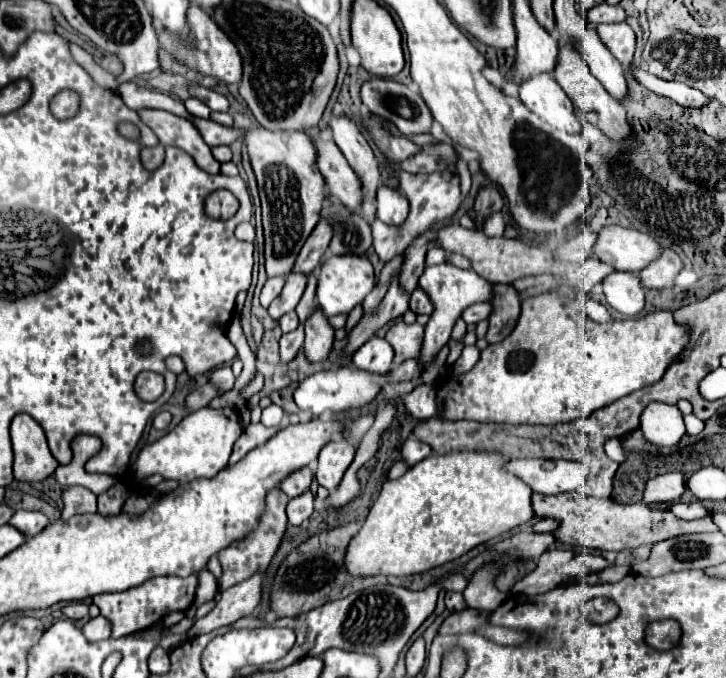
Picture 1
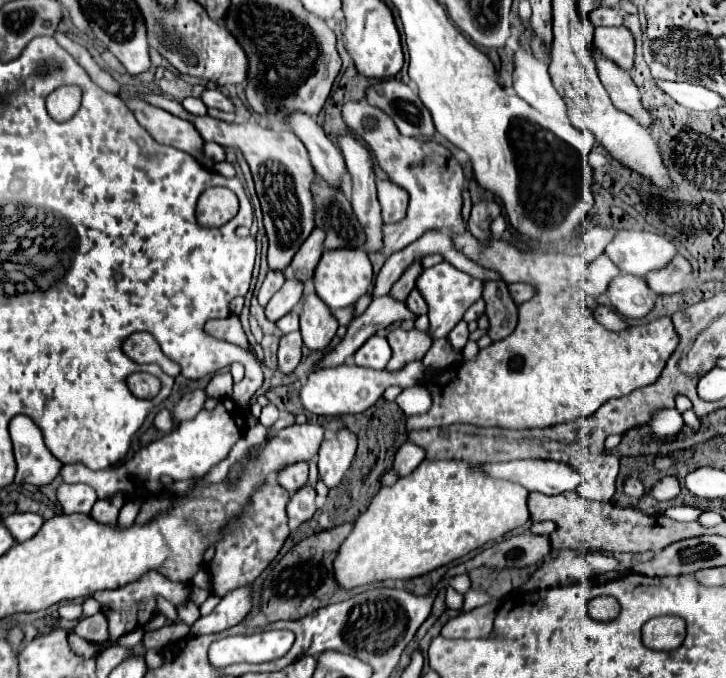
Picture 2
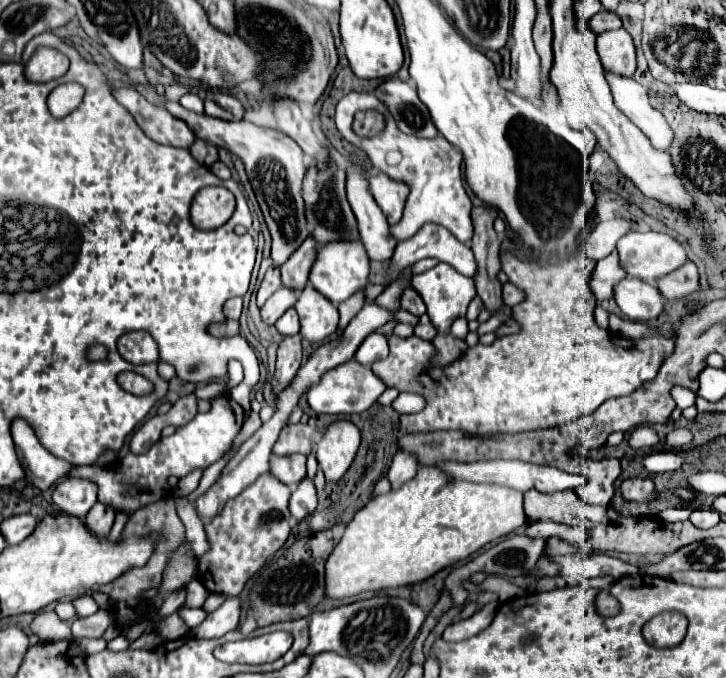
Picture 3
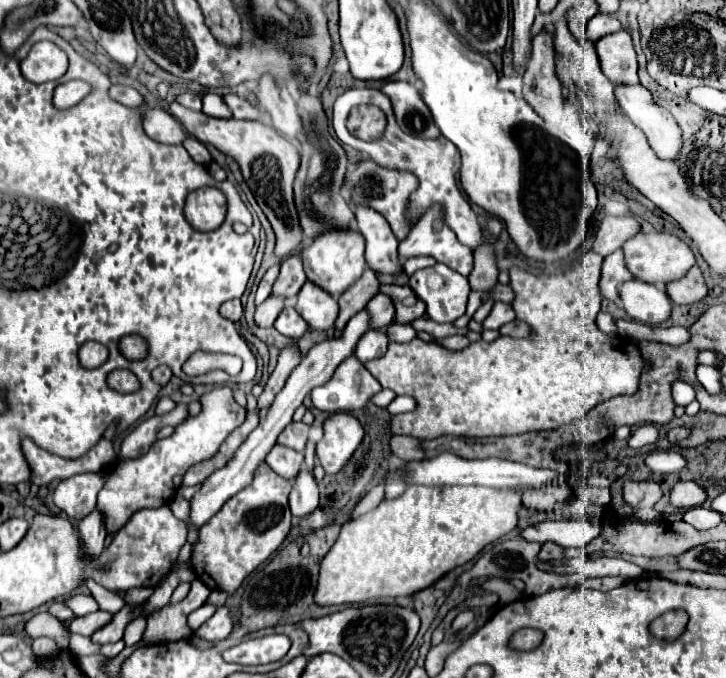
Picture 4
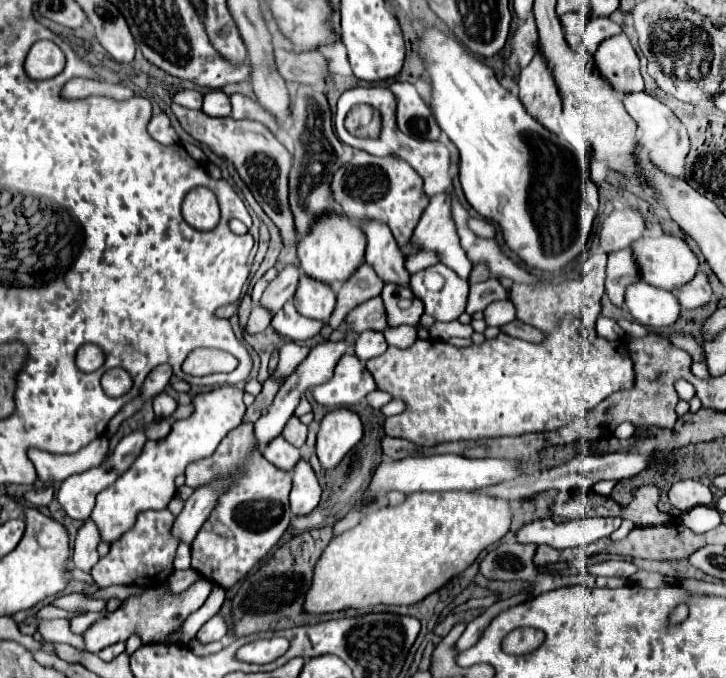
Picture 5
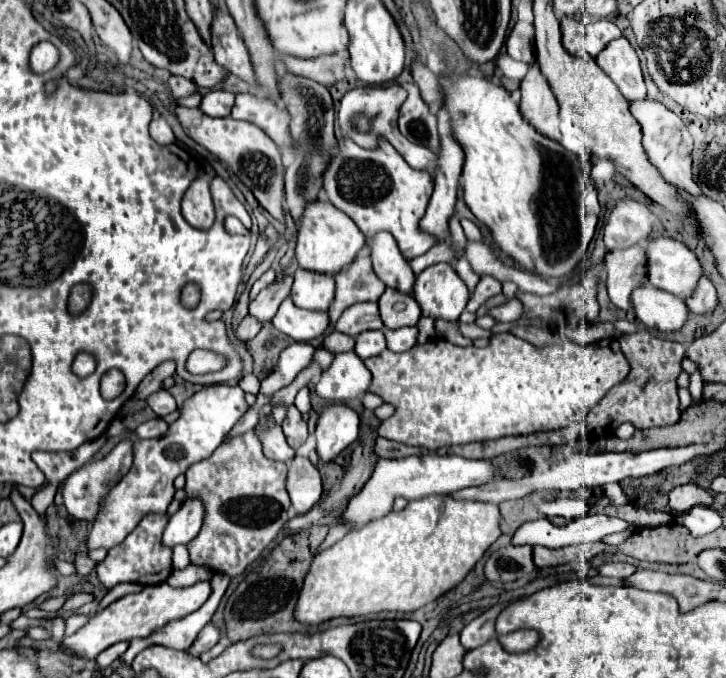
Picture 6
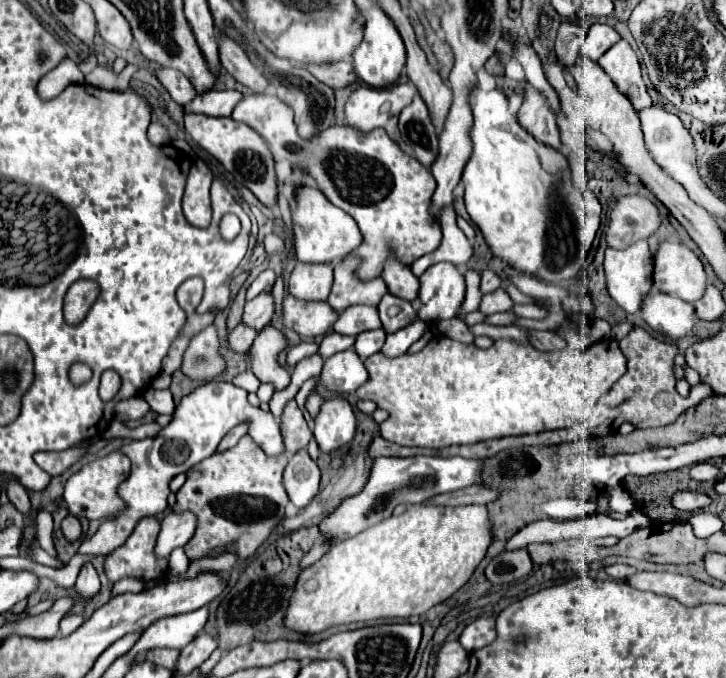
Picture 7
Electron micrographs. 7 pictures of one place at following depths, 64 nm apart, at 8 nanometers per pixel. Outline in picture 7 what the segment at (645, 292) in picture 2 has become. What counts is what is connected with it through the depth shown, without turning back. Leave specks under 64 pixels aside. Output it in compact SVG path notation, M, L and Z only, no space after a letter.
M650 290L642 302L644 322L668 338L682 338L694 326L694 306L672 294Z

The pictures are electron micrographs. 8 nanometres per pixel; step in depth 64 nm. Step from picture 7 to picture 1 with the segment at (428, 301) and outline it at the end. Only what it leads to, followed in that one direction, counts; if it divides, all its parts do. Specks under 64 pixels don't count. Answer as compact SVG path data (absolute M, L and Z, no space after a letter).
M444 262L440 266L426 266L426 270L420 276L418 284L420 284L422 290L430 292L430 300L434 302L434 312L430 314L430 322L426 324L426 336L424 336L424 342L422 342L420 356L418 356L420 368L426 368L432 362L432 358L436 358L436 354L442 350L442 346L448 344L452 326L460 318L462 310L466 306L474 304L474 302L488 302L488 300L492 300L492 282L484 280L474 270L460 270L460 268L448 266Z

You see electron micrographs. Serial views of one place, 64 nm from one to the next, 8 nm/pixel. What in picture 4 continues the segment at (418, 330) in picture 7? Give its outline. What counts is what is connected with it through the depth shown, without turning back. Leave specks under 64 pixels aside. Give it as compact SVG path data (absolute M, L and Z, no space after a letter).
M390 324L388 326L388 338L394 342L410 342L416 338L416 330L410 324Z

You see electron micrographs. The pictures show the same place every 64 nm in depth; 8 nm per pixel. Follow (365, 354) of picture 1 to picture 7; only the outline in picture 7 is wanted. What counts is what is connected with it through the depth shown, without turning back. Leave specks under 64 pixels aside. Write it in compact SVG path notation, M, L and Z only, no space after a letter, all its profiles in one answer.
M382 328L380 330L368 330L368 332L356 336L354 350L356 350L356 354L362 360L366 360L368 356L372 356L372 354L376 354L376 352L382 350L384 340L386 340L386 332Z

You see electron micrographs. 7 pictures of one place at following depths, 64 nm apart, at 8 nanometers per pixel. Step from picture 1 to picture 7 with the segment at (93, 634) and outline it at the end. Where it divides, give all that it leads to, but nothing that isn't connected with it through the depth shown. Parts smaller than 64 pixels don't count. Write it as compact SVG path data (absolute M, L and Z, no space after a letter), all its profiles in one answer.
M68 614L68 616L64 616L62 622L60 622L60 634L62 634L62 636L72 634L82 622L84 622L82 616L76 616L76 614Z

